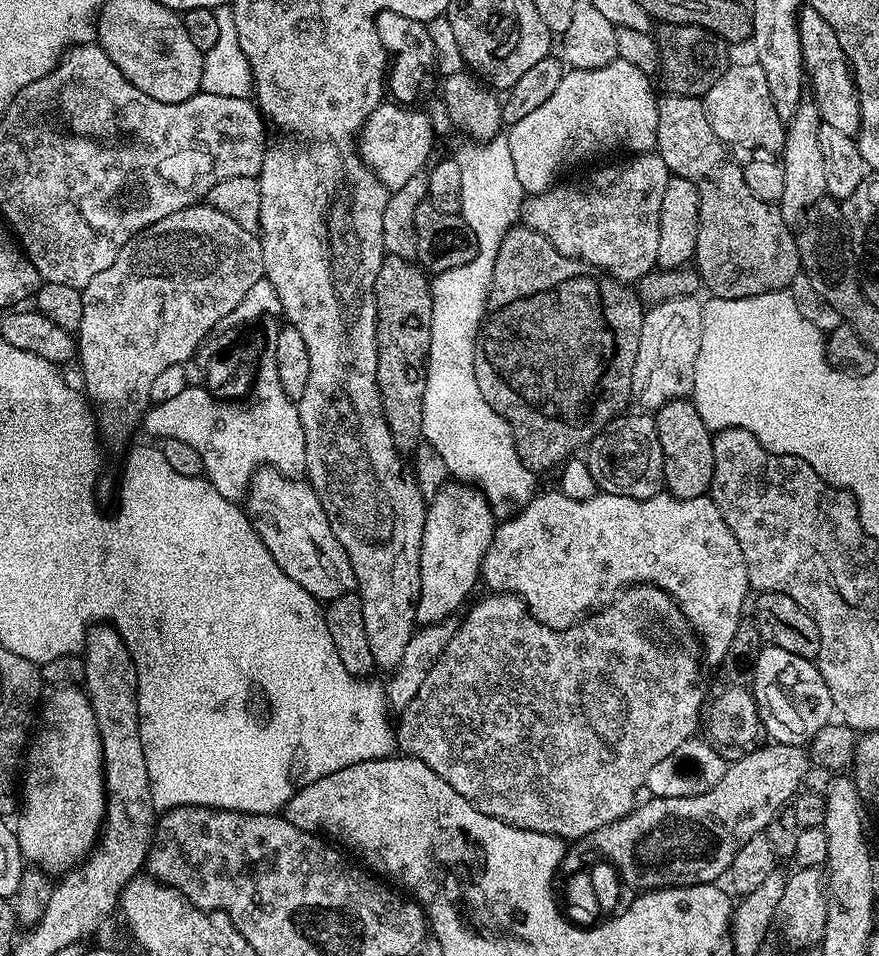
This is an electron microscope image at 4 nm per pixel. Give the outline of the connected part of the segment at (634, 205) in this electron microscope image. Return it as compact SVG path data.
M655 151L629 155L628 160L608 164L585 180L572 180L569 184L557 182L546 192L537 192L525 199L522 220L525 225L554 242L562 254L575 260L584 260L593 268L601 268L616 280L635 282L656 267L658 258L658 218L662 210L662 194L670 173L666 162Z

